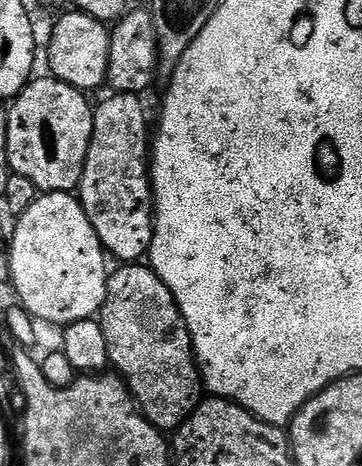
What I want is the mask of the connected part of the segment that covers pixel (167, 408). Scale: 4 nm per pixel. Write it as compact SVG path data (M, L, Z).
M125 263L117 272L115 269L109 275L106 298L104 305L100 307L98 319L102 326L102 335L106 337L106 350L110 350L109 365L114 369L115 375L127 384L137 408L158 429L179 428L202 399L202 381L192 349L190 330L166 282L162 282L162 278L158 278L158 274L147 263Z

